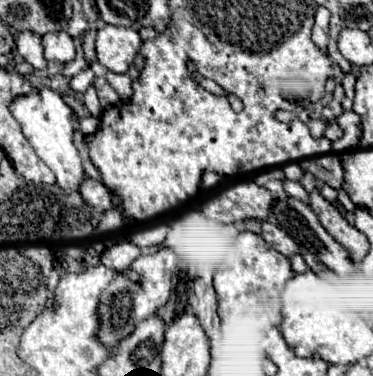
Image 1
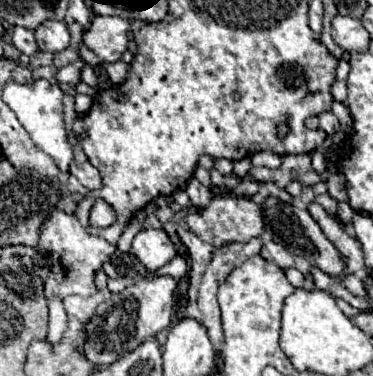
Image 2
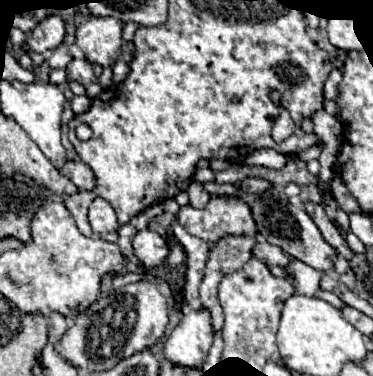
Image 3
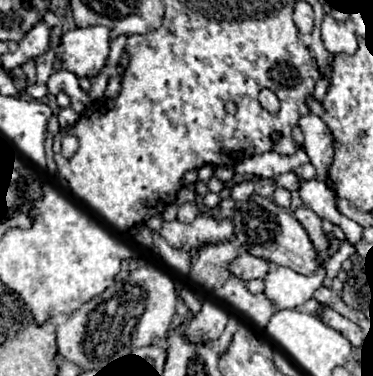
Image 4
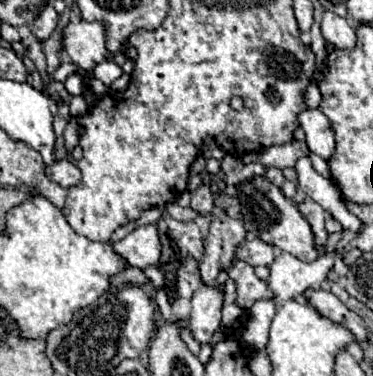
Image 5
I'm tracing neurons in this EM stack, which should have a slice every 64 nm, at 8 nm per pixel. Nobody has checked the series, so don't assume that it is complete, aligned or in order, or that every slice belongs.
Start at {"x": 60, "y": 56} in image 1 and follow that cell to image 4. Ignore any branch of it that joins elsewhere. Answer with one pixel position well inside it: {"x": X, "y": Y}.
{"x": 33, "y": 45}

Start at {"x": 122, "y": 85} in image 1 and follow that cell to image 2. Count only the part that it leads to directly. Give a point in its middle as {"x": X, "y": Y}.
{"x": 118, "y": 71}

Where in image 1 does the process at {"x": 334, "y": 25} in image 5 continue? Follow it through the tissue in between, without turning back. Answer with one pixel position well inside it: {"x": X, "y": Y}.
{"x": 355, "y": 46}

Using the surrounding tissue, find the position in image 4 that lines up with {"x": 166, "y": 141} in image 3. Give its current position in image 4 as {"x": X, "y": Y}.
{"x": 155, "y": 152}

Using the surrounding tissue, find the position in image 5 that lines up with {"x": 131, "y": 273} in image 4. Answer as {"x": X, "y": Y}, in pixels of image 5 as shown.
{"x": 117, "y": 287}

